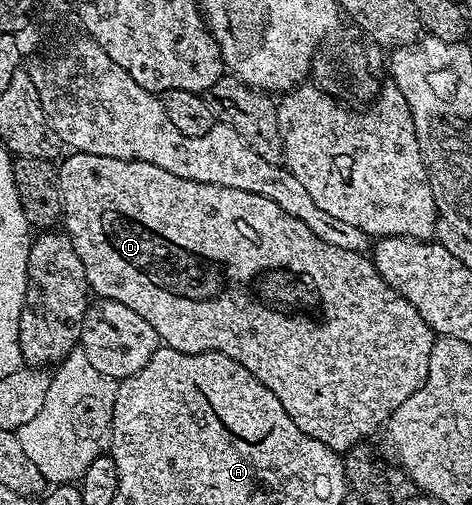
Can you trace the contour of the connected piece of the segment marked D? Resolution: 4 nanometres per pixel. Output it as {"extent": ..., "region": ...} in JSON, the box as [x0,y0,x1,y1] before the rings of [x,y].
{"extent":[57,151,436,454],"region":[[[71,151],[69,155],[70,157],[66,161],[63,159],[57,165],[58,185],[62,195],[61,223],[80,258],[80,263],[84,265],[84,274],[86,281],[90,284],[91,293],[102,300],[120,302],[120,306],[128,306],[132,310],[136,310],[136,314],[140,314],[140,318],[144,318],[144,322],[148,322],[148,326],[152,326],[152,330],[156,330],[159,341],[165,347],[180,350],[184,354],[219,352],[236,362],[240,362],[240,366],[244,366],[244,370],[248,370],[248,374],[252,374],[260,382],[264,382],[264,386],[268,386],[268,390],[272,390],[272,394],[276,394],[276,398],[280,398],[280,406],[284,406],[284,410],[288,410],[292,422],[296,422],[296,426],[300,426],[300,430],[304,430],[304,434],[316,438],[316,442],[324,442],[324,446],[328,446],[333,452],[339,454],[345,454],[350,448],[363,443],[368,438],[365,436],[372,435],[377,428],[379,431],[394,411],[400,406],[404,406],[404,402],[408,402],[408,398],[412,398],[412,394],[416,394],[416,390],[420,390],[420,386],[424,386],[424,382],[428,378],[429,359],[432,358],[436,333],[430,329],[428,322],[424,322],[424,318],[420,318],[416,306],[412,306],[412,302],[408,302],[408,298],[404,298],[399,292],[392,290],[392,286],[388,286],[388,282],[384,282],[384,278],[376,270],[373,259],[369,255],[352,250],[340,250],[340,246],[328,246],[328,242],[316,238],[316,234],[312,234],[312,230],[308,230],[308,226],[304,226],[304,222],[300,222],[300,218],[292,218],[292,214],[288,214],[288,210],[280,210],[280,206],[276,206],[276,202],[272,202],[272,198],[264,198],[264,194],[248,194],[248,190],[232,190],[232,186],[216,186],[204,182],[192,182],[188,178],[176,178],[176,174],[168,174],[168,170],[160,170],[160,166],[152,166],[152,162],[104,158],[100,154],[88,154],[87,152]]]}

